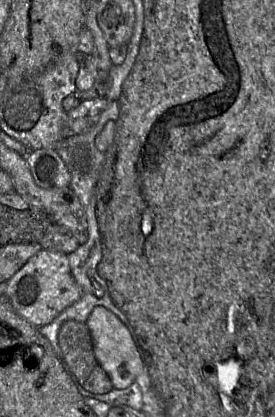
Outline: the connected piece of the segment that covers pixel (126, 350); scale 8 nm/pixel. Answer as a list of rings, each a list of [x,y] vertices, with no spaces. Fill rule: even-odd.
[[[97,306],[91,311],[86,325],[91,334],[95,358],[109,376],[113,388],[129,387],[143,372],[145,363],[128,329],[115,314],[103,306]]]

